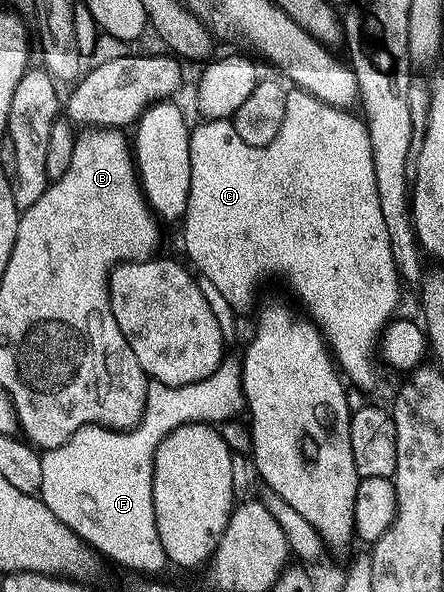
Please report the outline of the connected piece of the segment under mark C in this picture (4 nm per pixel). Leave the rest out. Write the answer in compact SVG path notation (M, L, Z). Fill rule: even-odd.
M290 89L286 96L286 112L282 127L279 128L278 135L265 147L253 147L251 144L244 143L228 118L198 121L198 126L196 123L189 131L191 188L187 196L185 216L180 226L182 225L181 238L185 241L185 254L189 257L188 265L200 277L211 280L211 284L219 288L219 293L226 298L227 304L231 304L234 312L241 312L252 304L253 293L256 292L257 285L268 274L278 274L279 277L286 278L290 288L301 297L301 302L305 305L304 313L312 318L314 324L320 328L321 335L328 342L330 351L335 355L340 373L350 383L353 381L359 389L369 390L377 378L377 366L373 363L373 354L375 358L375 351L378 349L381 335L385 333L385 327L398 313L397 301L401 298L403 286L397 276L395 260L391 256L391 240L387 236L387 224L383 224L383 211L379 209L379 191L375 188L375 164L371 152L369 129L365 127L360 117L355 118L351 114L353 113L319 101L318 98L305 93L304 90Z

